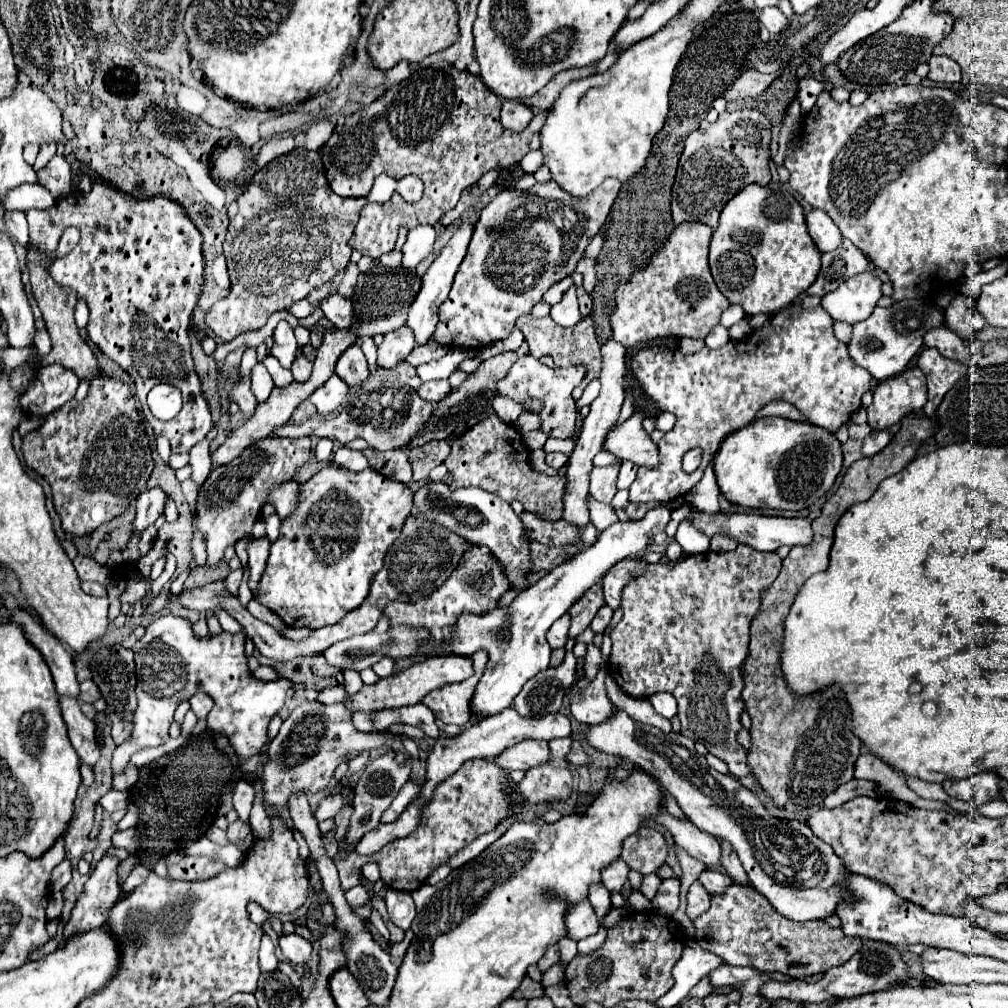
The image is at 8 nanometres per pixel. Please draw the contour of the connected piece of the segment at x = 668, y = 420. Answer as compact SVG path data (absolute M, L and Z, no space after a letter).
M658 413L658 423L656 423L656 427L660 429L660 431L670 431L672 427L674 427L674 423L676 423L676 415L672 415L672 413Z

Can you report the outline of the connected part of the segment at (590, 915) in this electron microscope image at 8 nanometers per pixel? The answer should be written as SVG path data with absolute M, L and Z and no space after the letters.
M584 899L578 905L574 905L568 911L566 927L568 927L568 937L572 937L576 941L598 933L598 919L596 919L596 913L594 913L594 909L592 909L588 899Z

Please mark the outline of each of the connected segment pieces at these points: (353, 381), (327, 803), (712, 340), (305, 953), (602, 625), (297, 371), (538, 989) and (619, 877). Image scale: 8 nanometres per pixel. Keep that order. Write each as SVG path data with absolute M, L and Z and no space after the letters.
M358 343L348 347L348 351L344 351L344 355L340 355L340 359L336 363L336 375L340 379L344 379L344 383L350 387L366 381L366 377L370 375L368 363L366 363L366 357Z
M330 795L330 797L326 797L326 799L322 799L320 801L320 805L318 805L318 809L316 809L316 819L318 821L324 821L324 819L330 819L330 817L336 817L344 807L348 807L350 805L350 801L348 801L348 797L344 797L344 795Z
M716 325L704 341L706 341L706 347L708 347L708 349L720 349L720 347L724 347L724 343L730 341L728 329L722 327L722 325Z
M296 933L280 937L278 945L280 945L284 957L286 957L288 961L292 961L292 963L306 965L306 963L310 961L310 957L312 957L312 945L310 945L310 941L302 939L302 937L296 935Z
M602 605L600 607L600 611L596 613L596 617L594 617L594 621L590 623L590 627L594 629L594 633L602 633L606 627L608 627L608 623L610 623L610 619L612 619L612 609L608 609L608 605Z
M300 355L300 357L292 363L292 373L294 373L294 379L296 379L296 381L304 383L306 379L310 379L310 373L312 373L312 363L310 363L304 355Z
M524 977L522 985L512 993L512 997L516 999L534 999L534 997L544 997L544 985L530 979L530 977Z
M616 859L614 863L610 863L610 867L602 871L602 883L610 893L622 891L624 883L628 881L628 873L630 873L630 867L622 859Z

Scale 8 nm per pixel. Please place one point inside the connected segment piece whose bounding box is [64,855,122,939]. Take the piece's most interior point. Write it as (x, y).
(102, 891)

